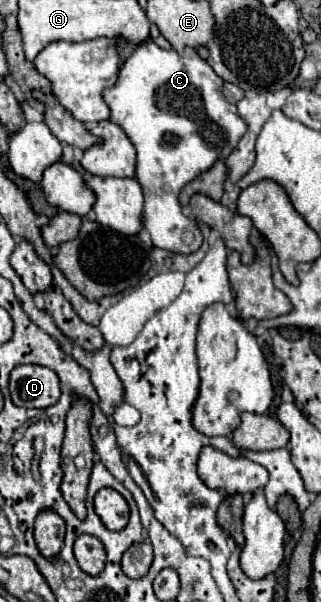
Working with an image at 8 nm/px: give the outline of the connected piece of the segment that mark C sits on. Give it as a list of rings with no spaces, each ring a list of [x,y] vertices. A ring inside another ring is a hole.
[[[147,40],[125,60],[117,84],[103,90],[103,98],[111,108],[109,120],[123,128],[137,150],[135,178],[145,194],[143,224],[157,248],[191,254],[203,242],[197,224],[181,212],[179,192],[209,170],[217,158],[227,158],[247,130],[221,88],[223,78],[215,74],[195,48],[185,48],[183,54],[177,54]],[[183,114],[193,114],[193,120]]]

